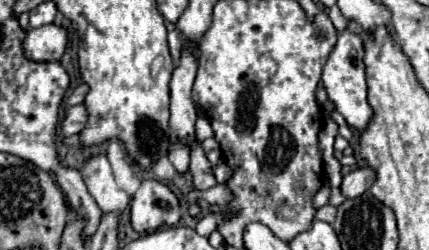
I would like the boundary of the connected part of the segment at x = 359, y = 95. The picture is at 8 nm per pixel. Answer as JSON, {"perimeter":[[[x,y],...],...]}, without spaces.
{"perimeter":[[[344,30],[338,36],[338,42],[334,46],[334,50],[328,56],[328,62],[324,66],[322,72],[322,84],[326,90],[328,100],[334,104],[336,112],[340,112],[344,116],[344,120],[348,122],[352,132],[364,132],[368,128],[368,124],[374,118],[374,110],[368,104],[368,86],[366,86],[366,66],[362,62],[364,56],[364,46],[362,46],[362,38],[352,34],[350,30]]]}

